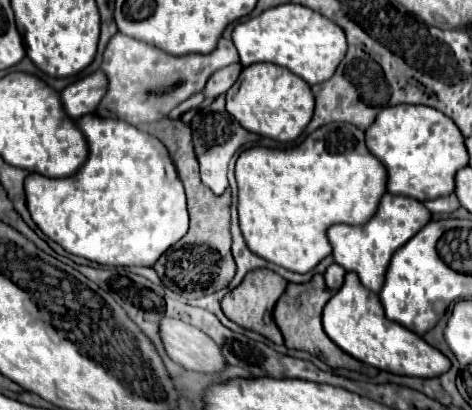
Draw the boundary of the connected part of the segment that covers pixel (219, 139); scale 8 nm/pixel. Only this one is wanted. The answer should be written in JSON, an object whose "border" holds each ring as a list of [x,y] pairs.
{"border":[[[224,95],[216,97],[212,105],[200,109],[200,111],[196,113],[196,117],[192,119],[190,127],[192,127],[192,139],[194,139],[196,157],[198,157],[198,163],[200,163],[202,183],[204,183],[206,187],[210,187],[216,195],[222,195],[224,189],[228,187],[226,171],[228,171],[228,163],[230,163],[232,155],[234,155],[244,143],[258,141],[258,135],[248,133],[248,131],[224,109]]]}

